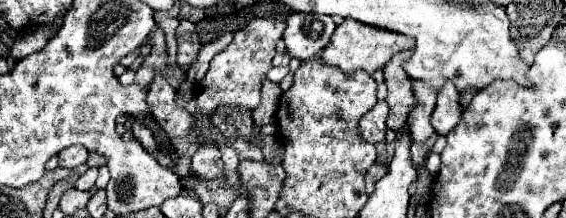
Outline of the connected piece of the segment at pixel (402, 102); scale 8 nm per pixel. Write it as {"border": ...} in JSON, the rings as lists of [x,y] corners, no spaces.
{"border":[[[413,51],[397,53],[387,67],[383,69],[385,83],[387,83],[387,103],[389,103],[389,117],[387,117],[387,127],[393,131],[401,131],[409,111],[415,105],[413,99],[413,89],[411,89],[411,79],[403,71],[403,63],[407,57],[411,57]]]}

